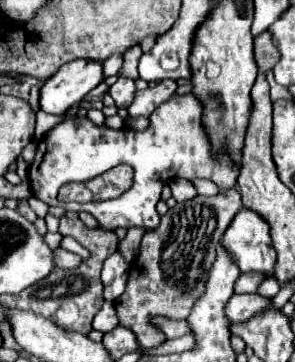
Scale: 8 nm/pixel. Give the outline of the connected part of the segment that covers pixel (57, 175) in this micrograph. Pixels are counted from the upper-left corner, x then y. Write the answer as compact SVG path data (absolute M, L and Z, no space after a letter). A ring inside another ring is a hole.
M174 94L170 100L166 100L160 108L156 108L150 116L150 124L146 130L130 130L128 126L114 130L108 126L96 126L88 118L78 116L66 116L60 124L56 124L52 130L46 132L46 136L40 140L40 160L38 170L40 176L30 176L34 196L48 206L60 206L56 192L66 182L84 182L94 178L96 174L102 174L108 168L114 168L118 164L128 164L134 168L134 184L132 192L146 194L148 200L132 200L132 206L126 206L126 212L114 212L114 214L94 214L100 228L114 230L118 226L132 228L142 226L146 230L152 230L160 224L160 216L156 212L156 204L160 200L162 184L170 178L206 178L212 180L220 190L236 186L236 178L240 174L240 164L232 162L232 156L226 148L214 150L212 142L208 140L208 132L202 124L204 104L194 96L178 96Z

